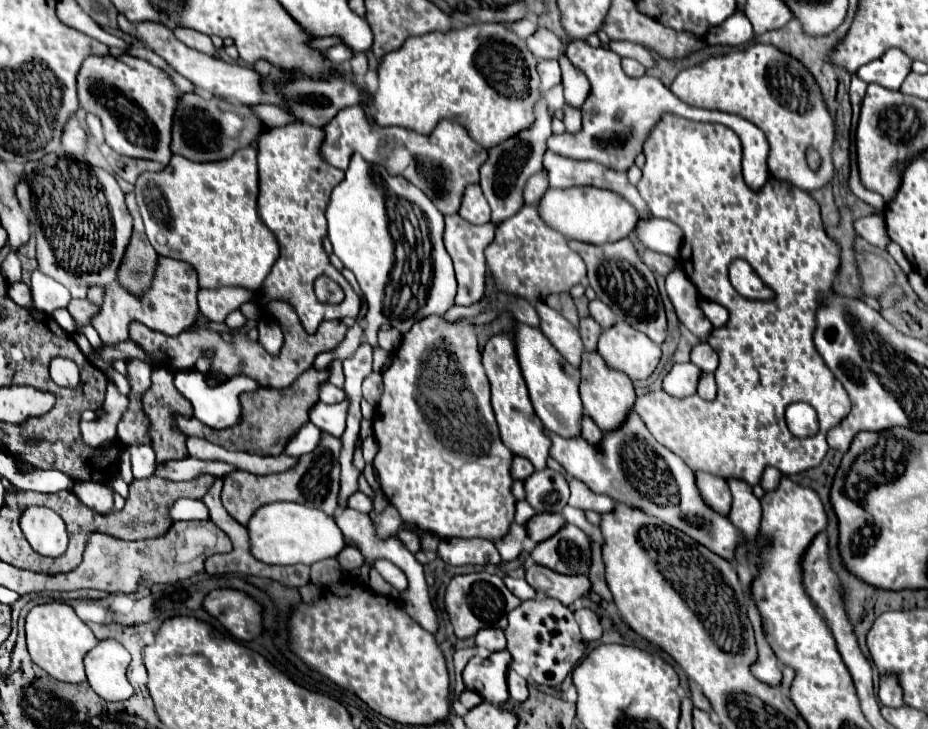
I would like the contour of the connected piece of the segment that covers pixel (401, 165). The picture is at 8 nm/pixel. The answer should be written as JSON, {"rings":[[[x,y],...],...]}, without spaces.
{"rings":[[[352,106],[340,110],[322,130],[324,142],[320,144],[320,156],[330,166],[346,170],[350,156],[360,152],[364,160],[386,166],[390,174],[400,174],[426,192],[442,214],[458,212],[464,188],[478,182],[478,168],[488,158],[488,152],[476,144],[460,124],[450,120],[442,120],[432,134],[422,136],[406,128],[380,128],[378,124],[368,124],[362,108]]]}

